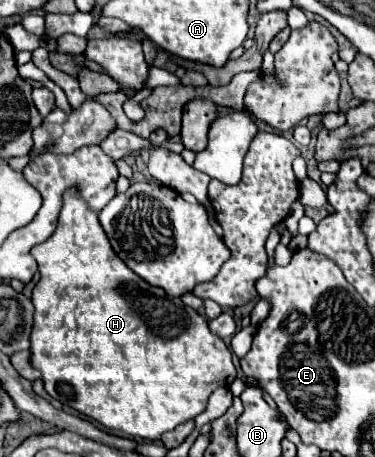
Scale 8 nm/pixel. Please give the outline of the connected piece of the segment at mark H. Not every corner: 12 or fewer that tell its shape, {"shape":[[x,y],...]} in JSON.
{"shape":[[65,191],[31,249],[31,365],[157,441],[235,377],[207,319],[139,279]]}

